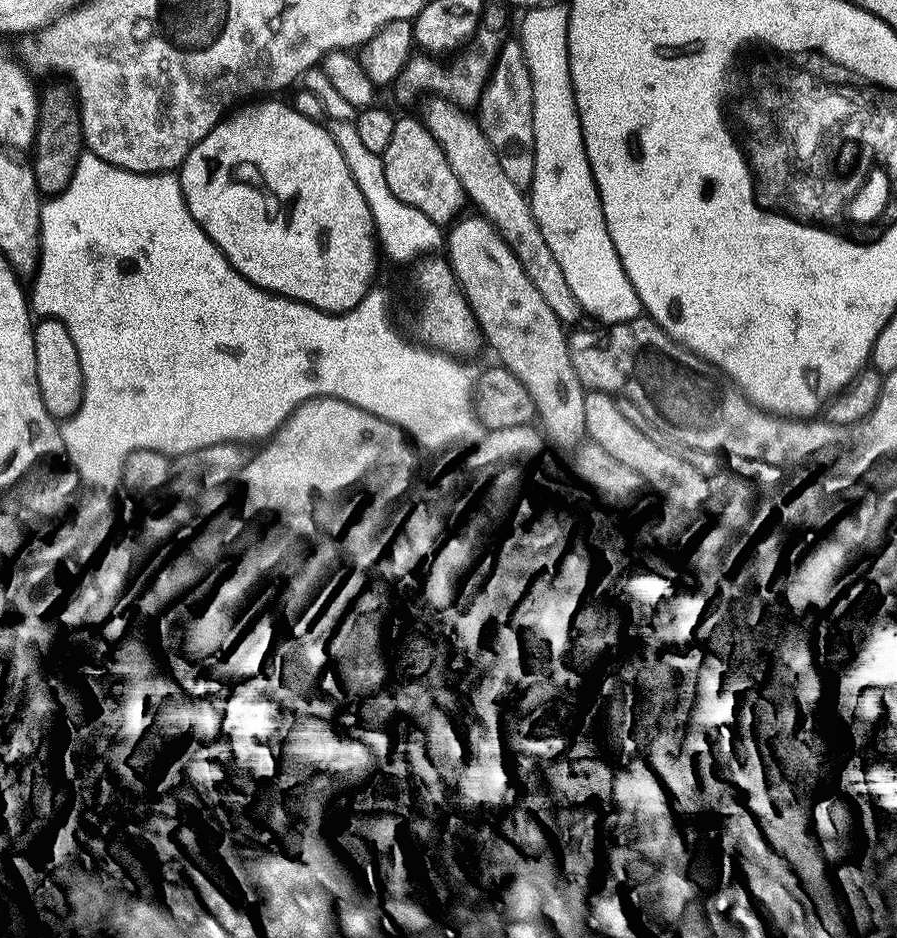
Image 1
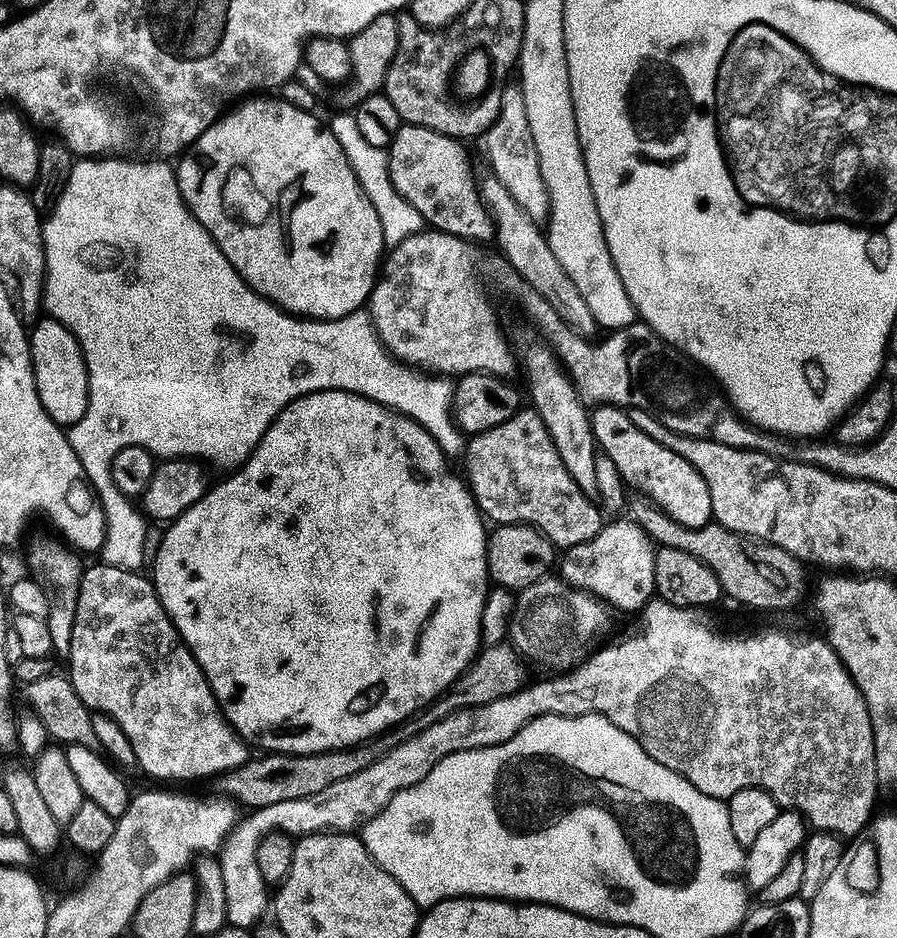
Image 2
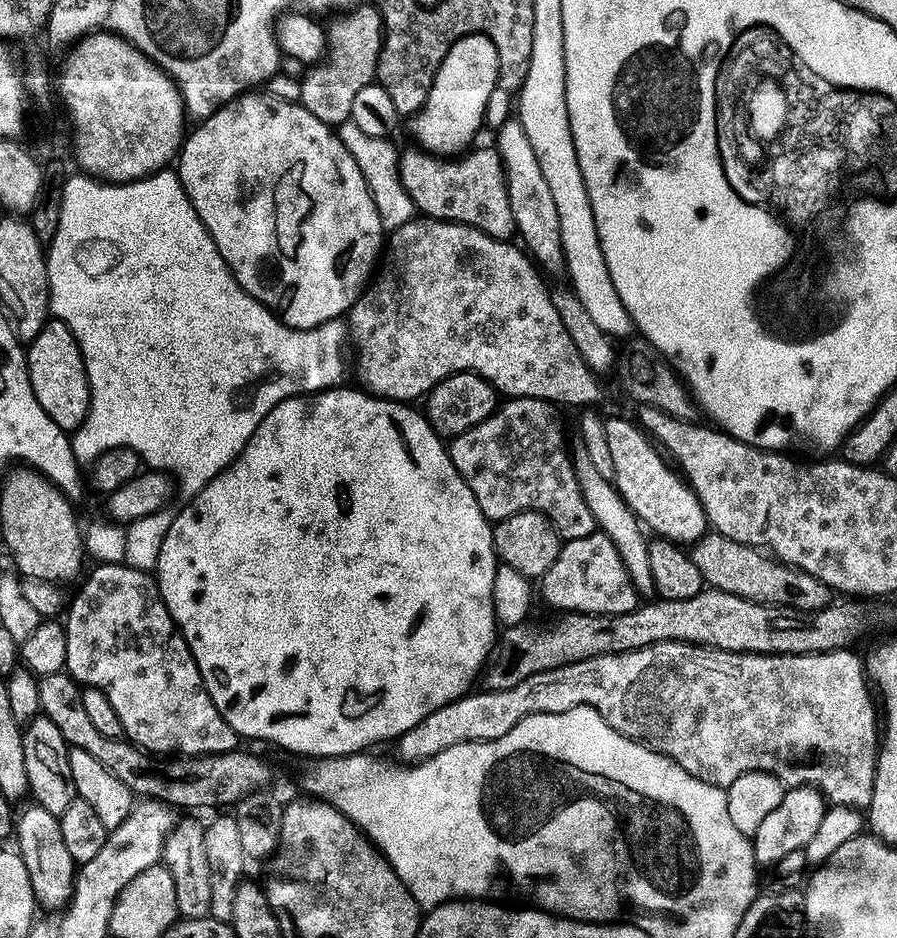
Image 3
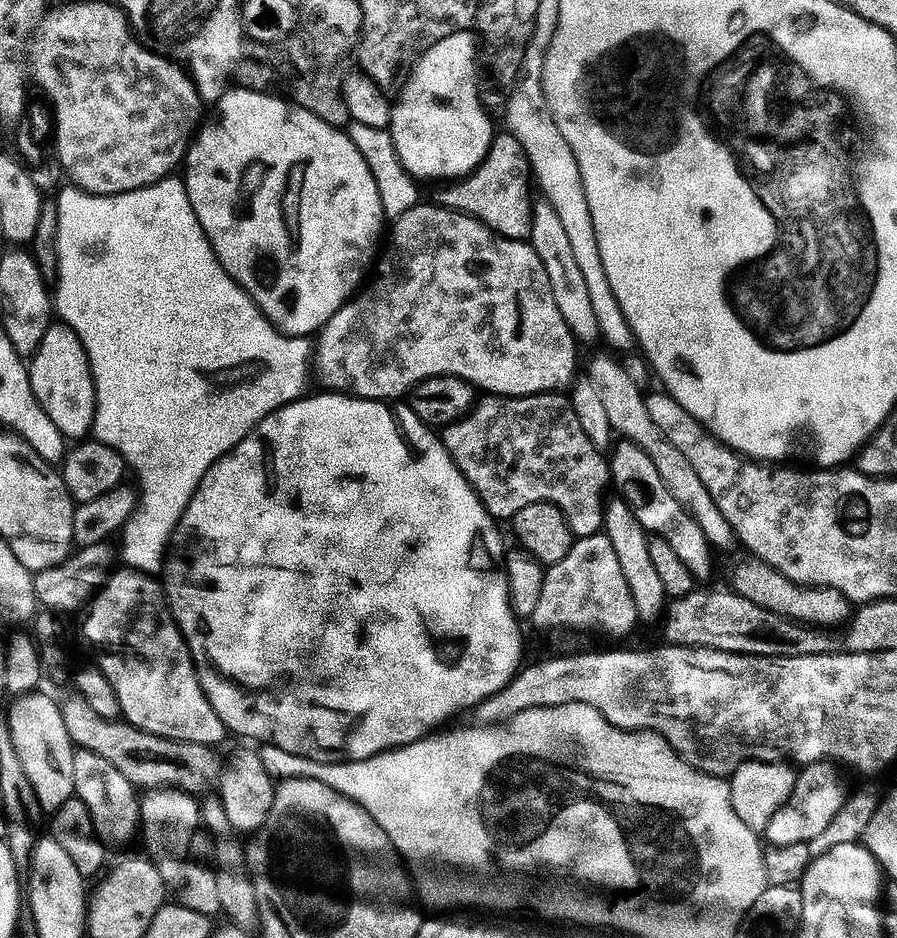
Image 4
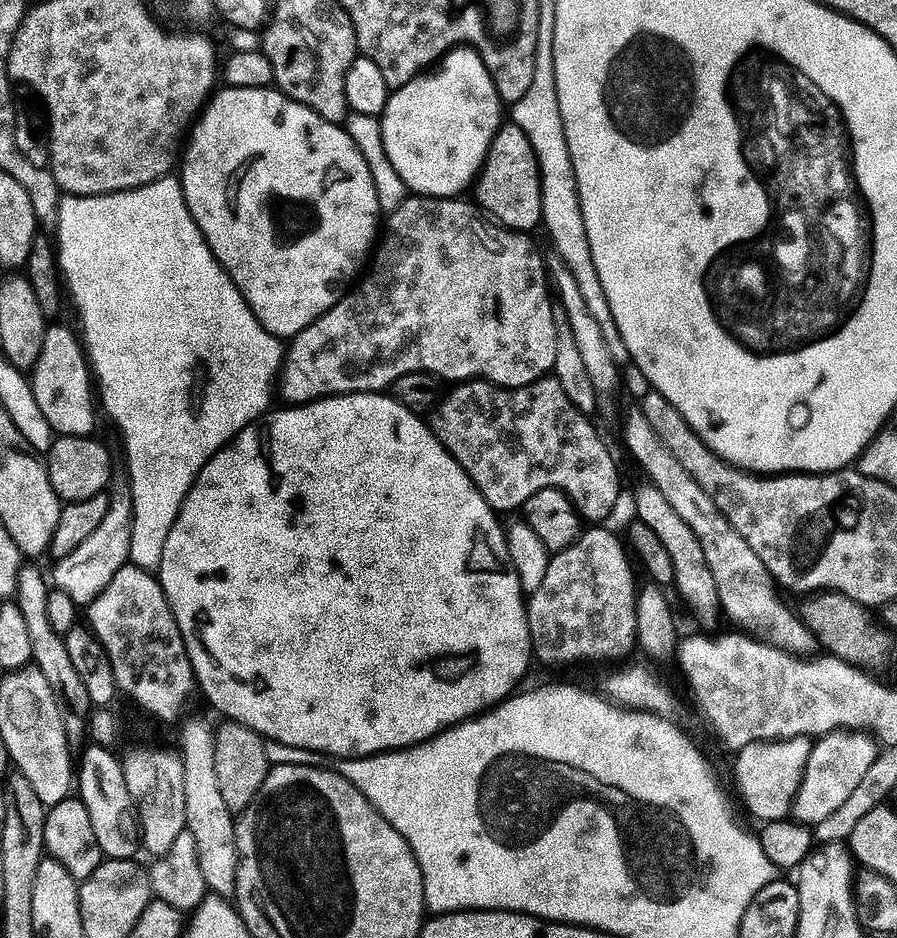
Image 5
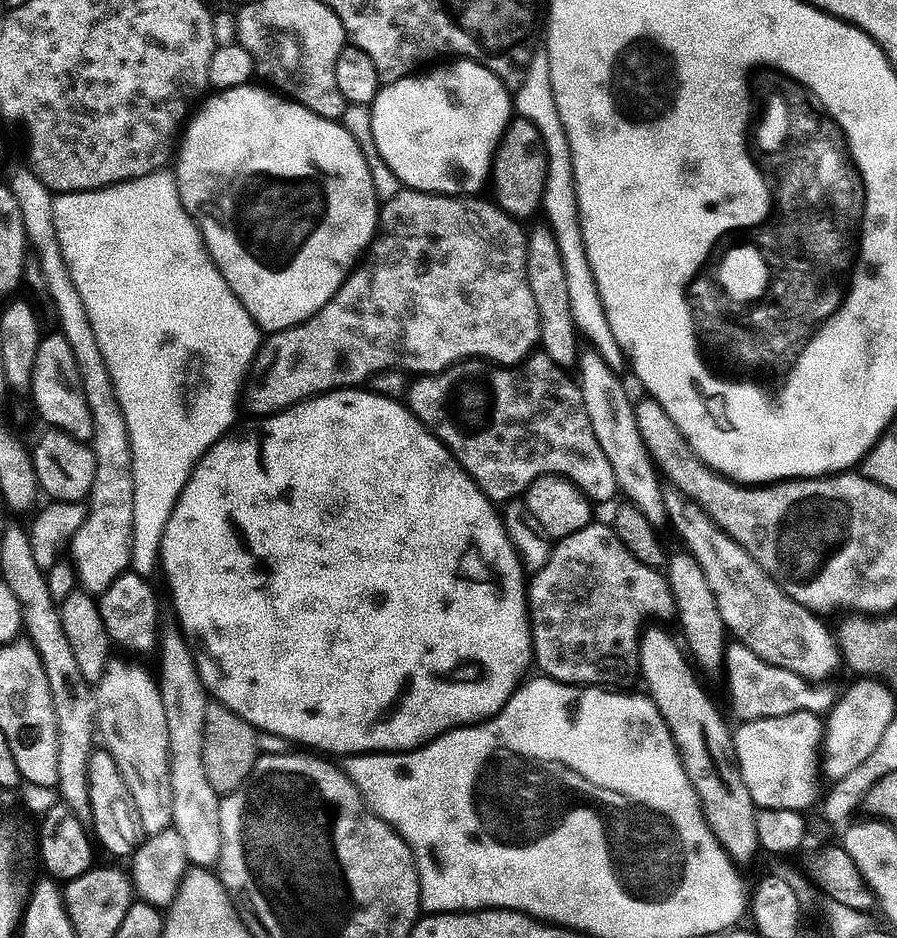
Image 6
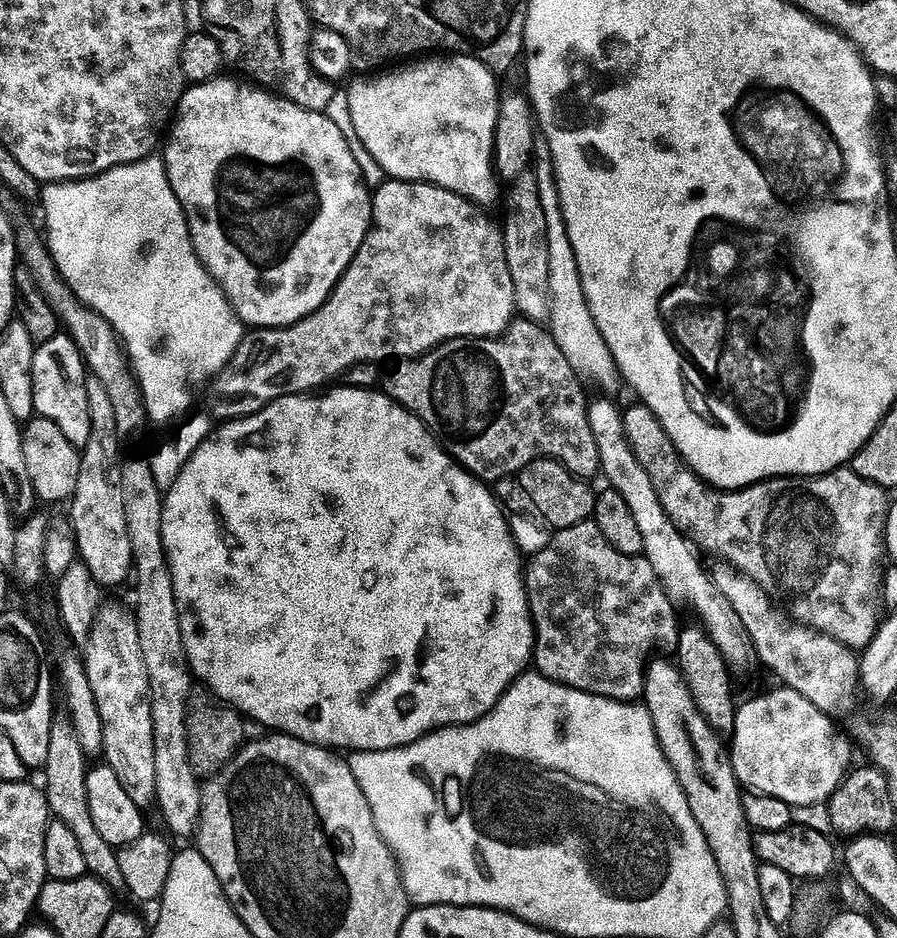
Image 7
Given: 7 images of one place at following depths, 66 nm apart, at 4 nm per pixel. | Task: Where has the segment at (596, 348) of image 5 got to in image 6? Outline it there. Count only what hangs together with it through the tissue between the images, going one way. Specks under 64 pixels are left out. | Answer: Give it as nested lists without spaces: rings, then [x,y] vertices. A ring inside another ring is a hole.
[[[595,350],[587,351],[579,353],[578,356],[578,371],[580,370],[578,385],[580,392],[584,395],[584,405],[588,410],[590,422],[594,426],[598,446],[602,446],[606,458],[610,458],[610,466],[614,466],[614,474],[618,482],[624,480],[620,492],[629,496],[627,499],[650,523],[660,526],[666,520],[665,489],[660,488],[661,477],[648,453],[648,448],[642,442],[642,434],[638,430],[636,421],[636,404],[628,397],[628,392],[620,381],[621,373],[610,370],[610,366],[606,366],[604,359]]]

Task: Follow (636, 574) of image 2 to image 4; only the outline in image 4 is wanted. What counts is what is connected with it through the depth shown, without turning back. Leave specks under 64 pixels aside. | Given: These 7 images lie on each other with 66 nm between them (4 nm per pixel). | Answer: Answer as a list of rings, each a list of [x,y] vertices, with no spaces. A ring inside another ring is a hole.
[[[607,534],[579,537],[573,543],[570,554],[566,554],[562,562],[551,565],[544,578],[542,596],[530,619],[530,624],[538,631],[560,632],[563,628],[573,628],[576,632],[597,632],[600,636],[628,636],[638,628],[634,594],[630,594],[630,586],[626,586],[626,574],[622,574],[618,554],[614,554],[614,546],[610,546]]]

